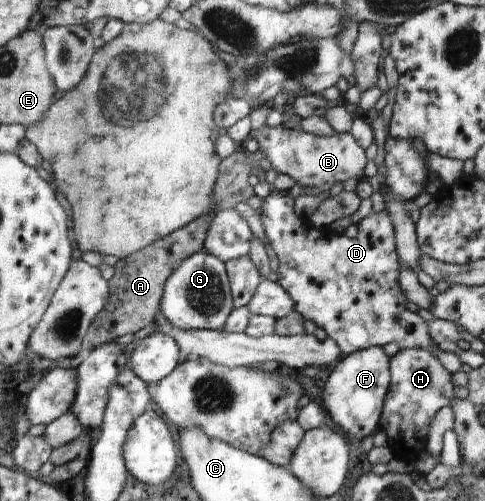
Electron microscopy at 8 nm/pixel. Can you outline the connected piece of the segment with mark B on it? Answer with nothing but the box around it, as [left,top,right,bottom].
[248,124,367,194]

